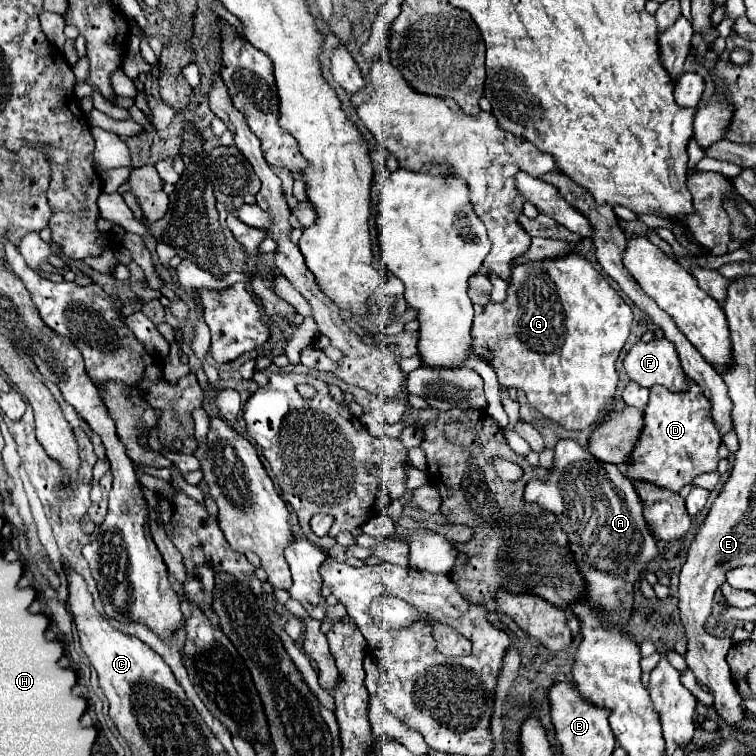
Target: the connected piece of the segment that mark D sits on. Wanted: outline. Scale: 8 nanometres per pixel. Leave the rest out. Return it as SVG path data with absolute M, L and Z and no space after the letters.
M688 378L686 392L670 392L664 386L652 386L650 402L644 410L644 420L646 422L640 434L640 444L636 444L632 460L622 466L626 476L634 480L648 480L678 492L696 476L716 472L720 462L718 446L722 440L710 412L710 400L694 380Z

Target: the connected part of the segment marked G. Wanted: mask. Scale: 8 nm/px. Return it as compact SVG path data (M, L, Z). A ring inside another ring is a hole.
M570 254L558 260L516 266L512 272L512 284L508 286L506 302L486 304L484 312L474 318L472 330L476 352L488 358L494 372L498 374L500 384L524 390L528 402L538 412L558 422L566 430L592 432L614 408L618 384L614 362L628 338L630 324L630 306L582 254Z

